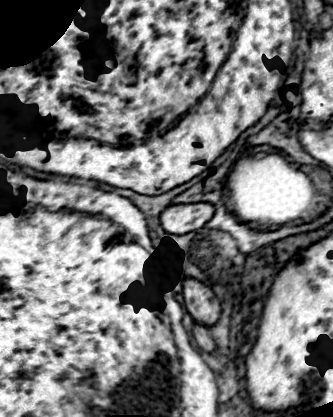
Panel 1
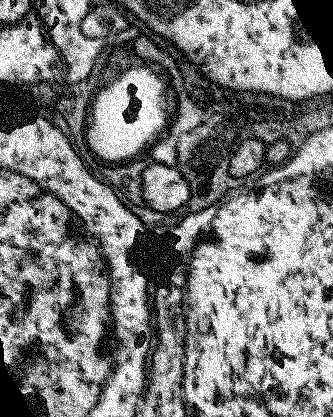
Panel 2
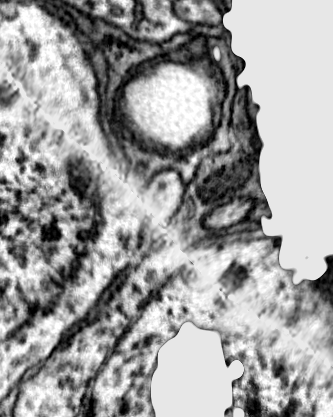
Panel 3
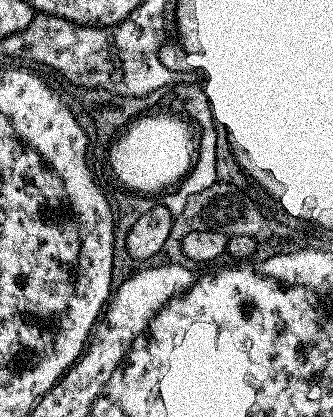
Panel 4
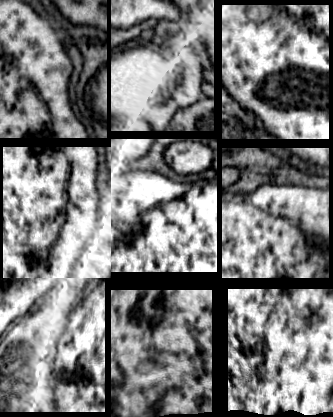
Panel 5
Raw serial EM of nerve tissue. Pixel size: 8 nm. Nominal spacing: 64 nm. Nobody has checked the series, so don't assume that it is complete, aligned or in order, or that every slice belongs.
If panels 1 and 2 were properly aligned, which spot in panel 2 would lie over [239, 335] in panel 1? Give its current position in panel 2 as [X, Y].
[277, 106]

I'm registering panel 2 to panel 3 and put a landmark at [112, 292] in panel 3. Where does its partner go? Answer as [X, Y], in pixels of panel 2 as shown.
[150, 305]

